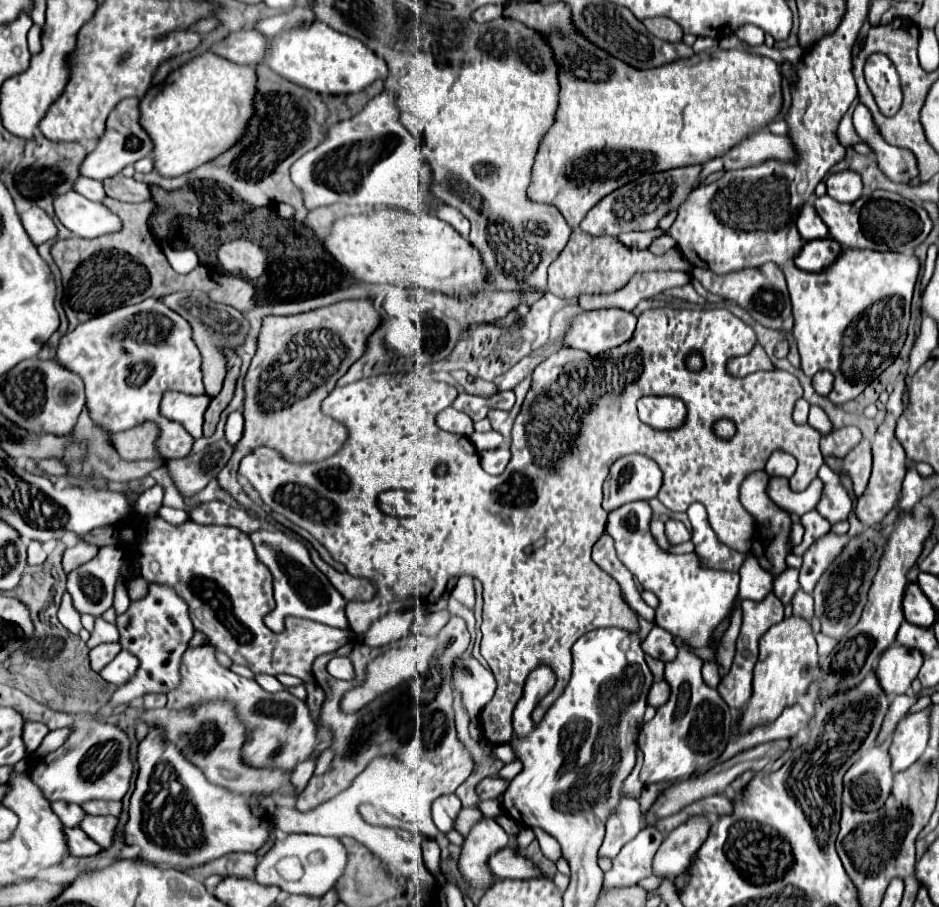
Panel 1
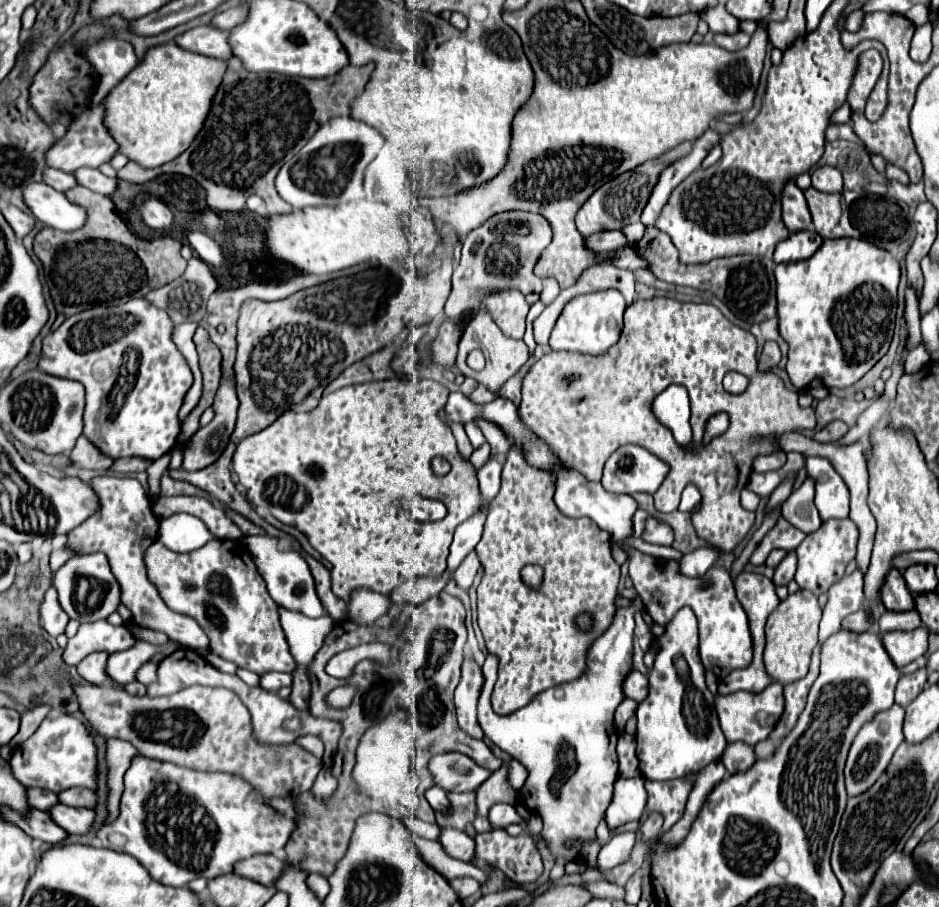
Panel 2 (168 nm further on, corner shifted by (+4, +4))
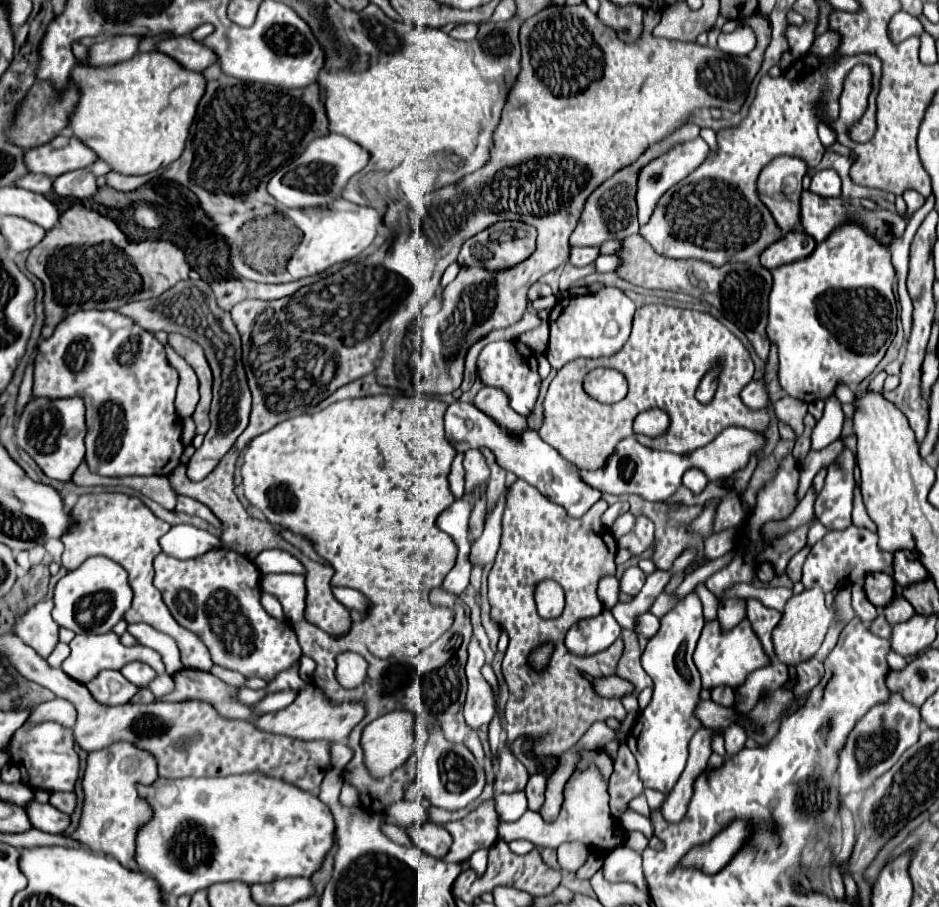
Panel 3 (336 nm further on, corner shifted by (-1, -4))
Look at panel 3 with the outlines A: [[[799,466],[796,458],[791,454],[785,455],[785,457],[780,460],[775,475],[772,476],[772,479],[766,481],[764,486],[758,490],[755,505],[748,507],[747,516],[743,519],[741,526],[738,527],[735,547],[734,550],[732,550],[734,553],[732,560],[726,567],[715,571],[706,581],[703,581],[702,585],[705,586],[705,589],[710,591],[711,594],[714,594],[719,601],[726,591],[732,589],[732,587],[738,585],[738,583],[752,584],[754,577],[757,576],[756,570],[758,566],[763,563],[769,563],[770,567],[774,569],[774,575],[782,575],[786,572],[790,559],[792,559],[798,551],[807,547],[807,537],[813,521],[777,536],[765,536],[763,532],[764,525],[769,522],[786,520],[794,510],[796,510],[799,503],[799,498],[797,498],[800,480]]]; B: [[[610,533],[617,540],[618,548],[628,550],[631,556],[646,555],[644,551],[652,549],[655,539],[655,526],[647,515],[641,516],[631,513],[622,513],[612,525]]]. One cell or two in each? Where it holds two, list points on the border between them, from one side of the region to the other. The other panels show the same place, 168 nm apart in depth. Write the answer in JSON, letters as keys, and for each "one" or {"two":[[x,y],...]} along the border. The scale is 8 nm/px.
{"A":"one","B":{"two":[[636,515],[630,530],[617,540]]}}

